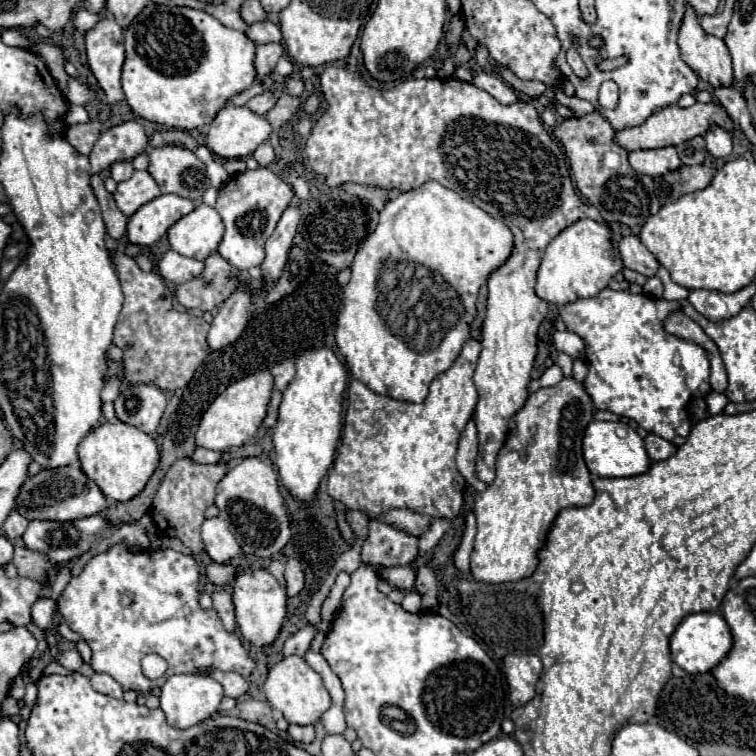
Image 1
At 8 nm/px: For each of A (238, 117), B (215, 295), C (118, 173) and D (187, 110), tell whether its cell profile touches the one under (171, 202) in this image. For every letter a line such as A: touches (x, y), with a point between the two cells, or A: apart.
A: apart
B: apart
C: apart
D: apart

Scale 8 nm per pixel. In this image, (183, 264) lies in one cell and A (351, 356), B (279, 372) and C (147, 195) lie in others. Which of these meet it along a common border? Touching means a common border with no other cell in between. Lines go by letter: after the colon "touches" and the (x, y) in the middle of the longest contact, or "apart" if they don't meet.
A: apart
B: apart
C: apart

